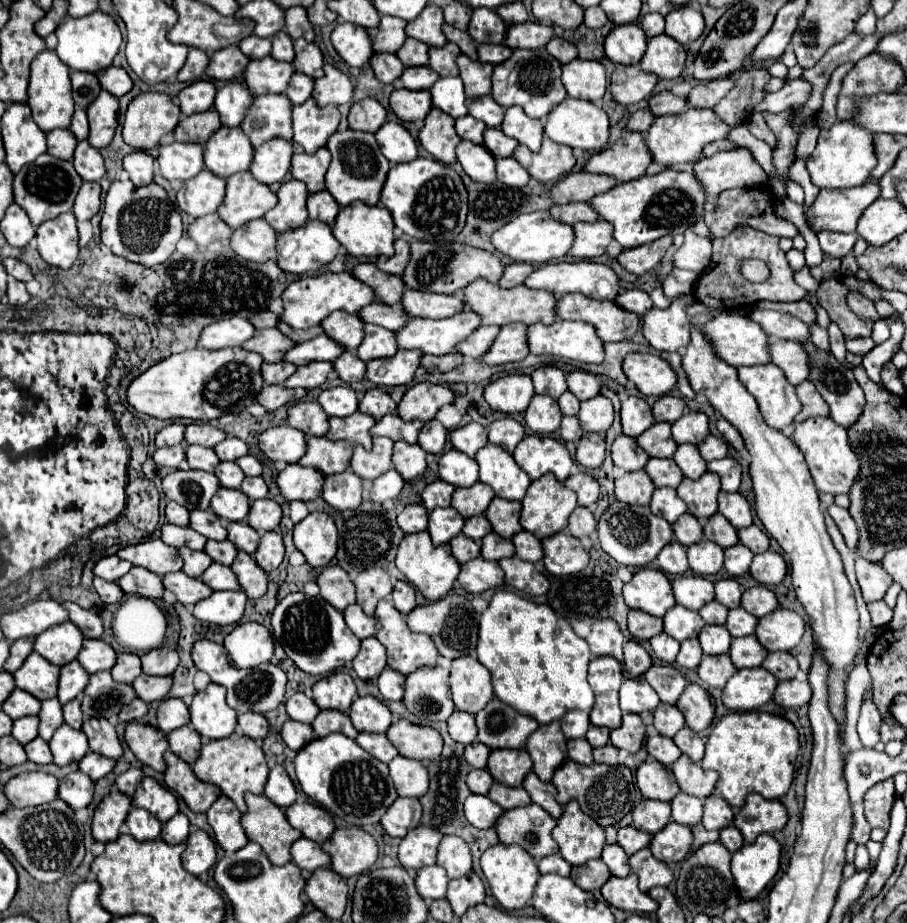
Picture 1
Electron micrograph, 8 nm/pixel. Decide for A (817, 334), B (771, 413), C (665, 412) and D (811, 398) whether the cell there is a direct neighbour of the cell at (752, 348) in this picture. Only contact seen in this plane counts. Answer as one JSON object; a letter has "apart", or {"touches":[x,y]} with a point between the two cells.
{"A":"apart","B":{"touches":[753,365]},"C":"apart","D":"apart"}

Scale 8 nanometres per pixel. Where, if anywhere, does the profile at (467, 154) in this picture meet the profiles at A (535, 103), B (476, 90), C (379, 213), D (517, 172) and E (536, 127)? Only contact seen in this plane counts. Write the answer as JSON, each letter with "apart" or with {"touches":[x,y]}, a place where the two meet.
{"A":"apart","B":"apart","C":"apart","D":{"touches":[495,170]},"E":"apart"}

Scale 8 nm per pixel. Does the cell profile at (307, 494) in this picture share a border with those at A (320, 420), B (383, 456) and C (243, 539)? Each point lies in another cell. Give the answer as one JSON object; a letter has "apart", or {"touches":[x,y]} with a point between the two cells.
{"A":"apart","B":"apart","C":"apart"}

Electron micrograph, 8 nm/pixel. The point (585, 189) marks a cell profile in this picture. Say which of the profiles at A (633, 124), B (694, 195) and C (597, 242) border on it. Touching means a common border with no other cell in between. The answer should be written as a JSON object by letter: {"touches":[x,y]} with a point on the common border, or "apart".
{"A":"apart","B":{"touches":[603,192]},"C":"apart"}

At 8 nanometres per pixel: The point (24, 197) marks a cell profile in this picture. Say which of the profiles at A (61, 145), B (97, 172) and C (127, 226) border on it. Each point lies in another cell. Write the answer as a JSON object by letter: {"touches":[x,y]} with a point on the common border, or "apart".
{"A":{"touches":[58,157]},"B":{"touches":[76,171]},"C":"apart"}

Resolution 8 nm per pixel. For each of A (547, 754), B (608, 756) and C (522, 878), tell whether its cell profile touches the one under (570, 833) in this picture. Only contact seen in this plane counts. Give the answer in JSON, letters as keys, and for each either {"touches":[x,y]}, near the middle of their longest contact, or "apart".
{"A":"apart","B":"apart","C":"apart"}

